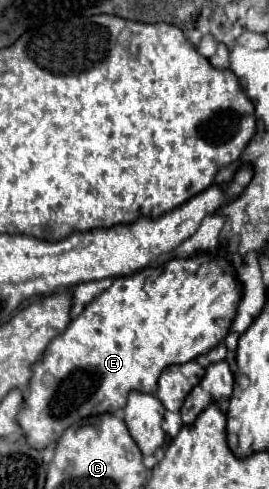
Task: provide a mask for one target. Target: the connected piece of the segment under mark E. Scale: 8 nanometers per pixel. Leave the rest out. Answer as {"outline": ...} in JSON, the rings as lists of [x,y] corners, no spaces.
{"outline":[[[209,254],[177,258],[163,266],[145,268],[127,278],[113,280],[111,288],[97,296],[75,320],[71,320],[65,332],[51,340],[43,358],[31,366],[25,408],[17,414],[17,424],[27,444],[35,450],[43,450],[57,444],[65,428],[71,424],[77,424],[87,416],[125,408],[129,392],[137,390],[153,394],[165,368],[195,360],[223,342],[235,318],[239,298],[241,288],[233,264],[227,264],[223,258],[211,258]]]}

